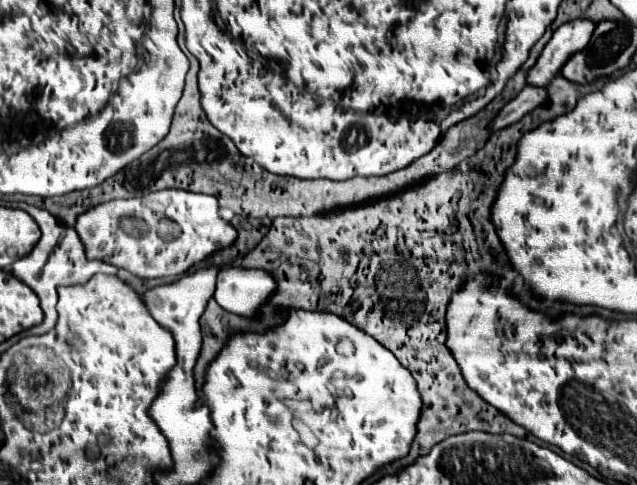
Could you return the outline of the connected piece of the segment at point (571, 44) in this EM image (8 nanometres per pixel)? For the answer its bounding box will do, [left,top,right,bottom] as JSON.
[527,18,595,86]

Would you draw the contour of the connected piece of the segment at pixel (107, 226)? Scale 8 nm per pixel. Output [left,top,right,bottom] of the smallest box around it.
[75,190,237,278]

